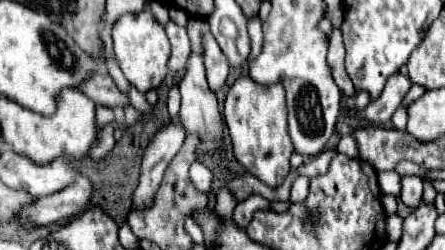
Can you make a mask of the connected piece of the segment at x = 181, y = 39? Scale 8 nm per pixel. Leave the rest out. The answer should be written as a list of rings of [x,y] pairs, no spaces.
[[[169,22],[165,26],[165,32],[171,40],[171,58],[169,58],[169,70],[183,72],[185,64],[191,56],[191,40],[187,36],[187,30],[177,26],[175,22]]]

